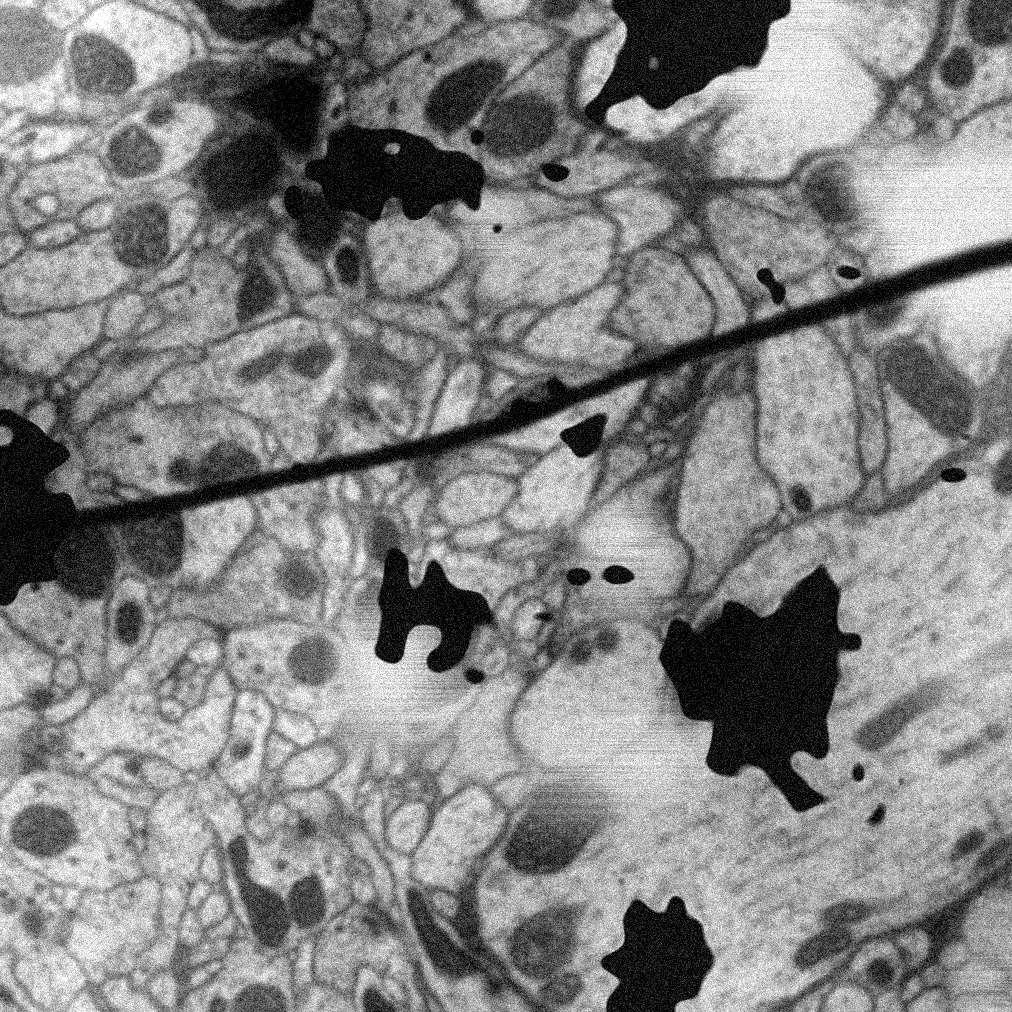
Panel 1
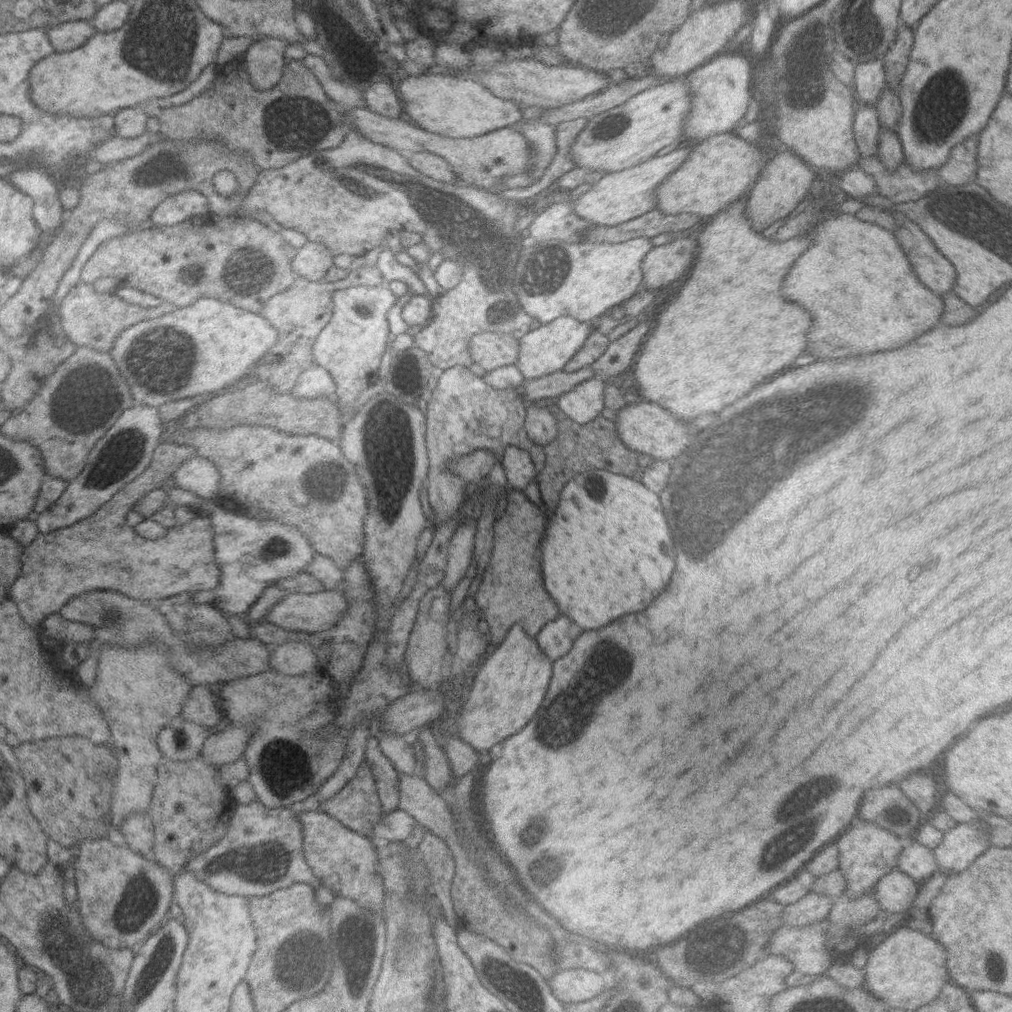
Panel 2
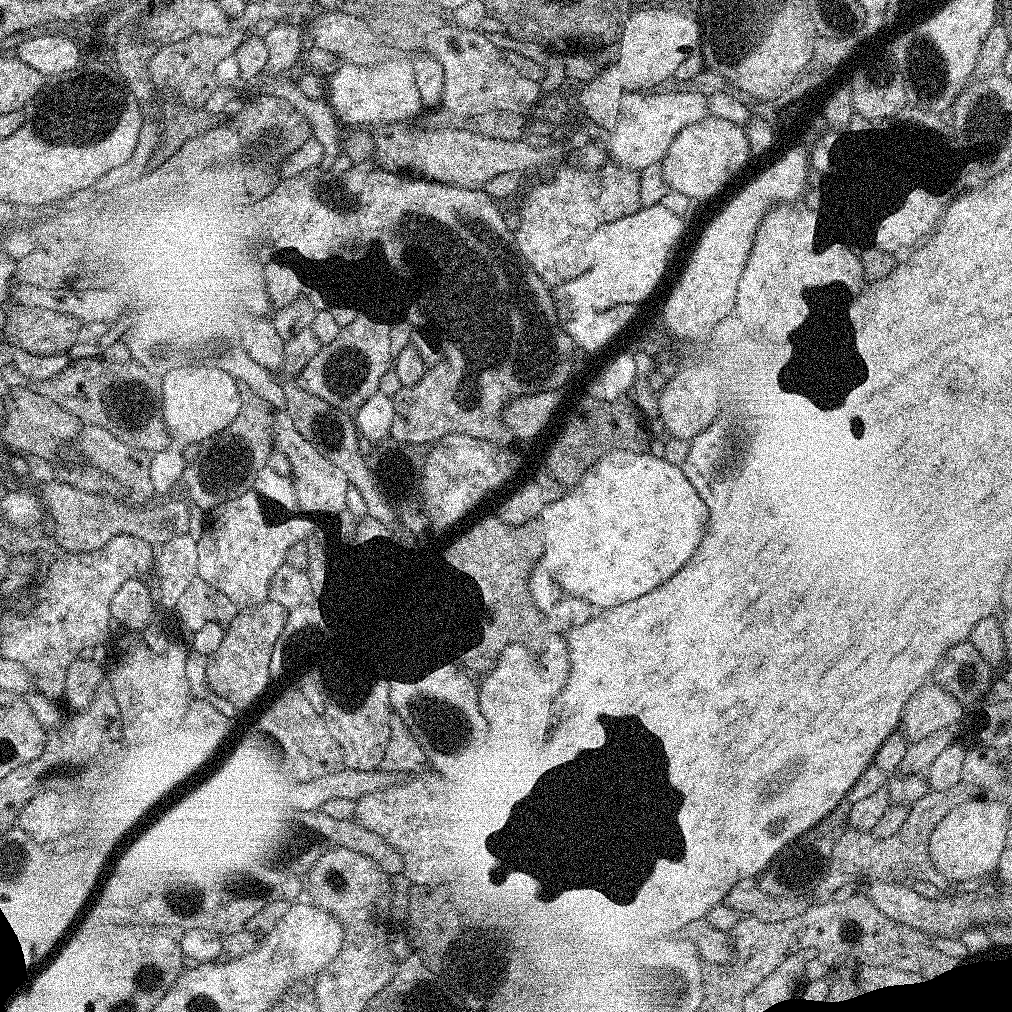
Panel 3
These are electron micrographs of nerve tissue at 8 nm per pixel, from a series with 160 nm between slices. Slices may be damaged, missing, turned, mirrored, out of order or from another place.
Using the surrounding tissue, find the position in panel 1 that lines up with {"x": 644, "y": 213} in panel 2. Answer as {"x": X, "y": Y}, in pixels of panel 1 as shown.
{"x": 646, "y": 338}

